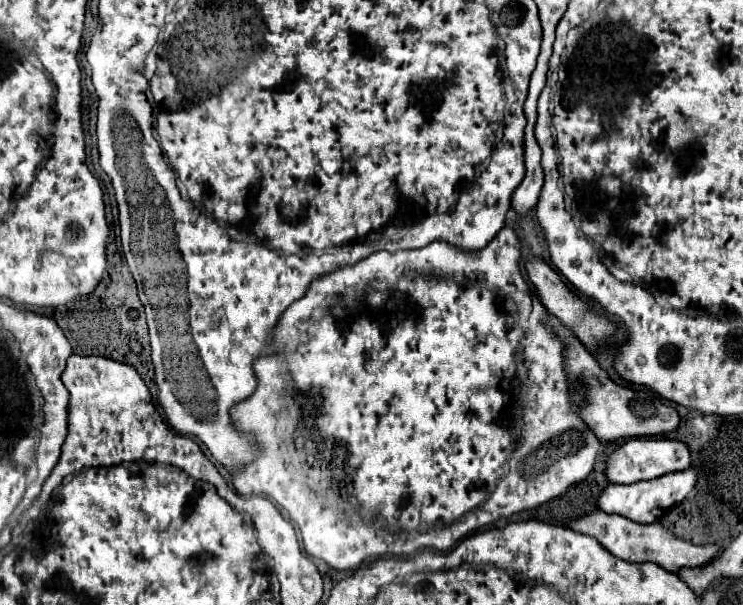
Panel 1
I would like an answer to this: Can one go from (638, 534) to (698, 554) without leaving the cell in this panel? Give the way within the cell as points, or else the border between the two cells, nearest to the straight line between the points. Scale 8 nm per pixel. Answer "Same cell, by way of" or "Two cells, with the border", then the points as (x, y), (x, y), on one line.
Same cell, by way of (665, 549)

